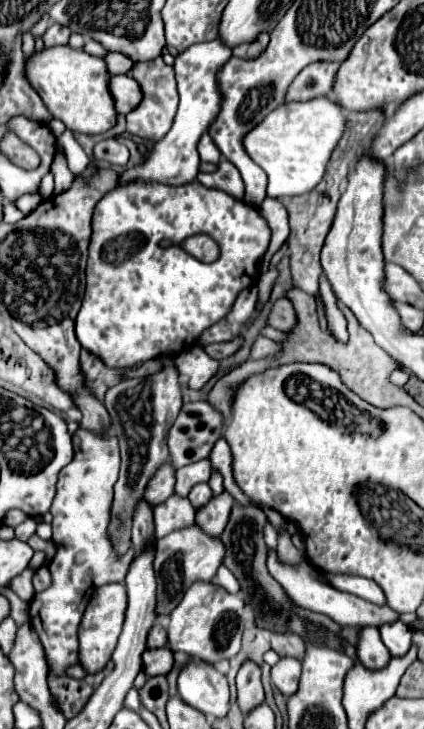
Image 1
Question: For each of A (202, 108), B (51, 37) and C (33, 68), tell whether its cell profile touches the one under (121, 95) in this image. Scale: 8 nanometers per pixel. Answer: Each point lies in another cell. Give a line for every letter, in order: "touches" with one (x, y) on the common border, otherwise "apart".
A: apart
B: apart
C: touches (110, 95)

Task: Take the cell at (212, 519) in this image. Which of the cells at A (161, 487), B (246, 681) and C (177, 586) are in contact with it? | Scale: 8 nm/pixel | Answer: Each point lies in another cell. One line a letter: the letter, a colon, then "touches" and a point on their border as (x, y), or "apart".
A: apart
B: apart
C: touches (205, 532)

